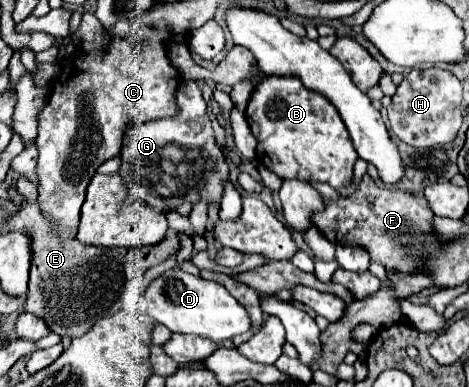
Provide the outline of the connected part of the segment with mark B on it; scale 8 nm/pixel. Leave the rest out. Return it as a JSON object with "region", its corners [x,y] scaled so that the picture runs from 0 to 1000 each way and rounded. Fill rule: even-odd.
{"region":[[[599,196],[561,202],[535,243],[535,258],[522,284],[522,305],[531,315],[539,351],[548,357],[548,413],[565,434],[586,444],[599,465],[646,465],[659,475],[693,470],[714,491],[727,491],[748,470],[753,424],[761,419],[765,403],[757,393],[748,357],[740,351],[736,320],[723,289],[714,284],[714,274],[706,274],[697,253],[689,253],[684,243],[655,233],[638,202],[599,202]]]}

